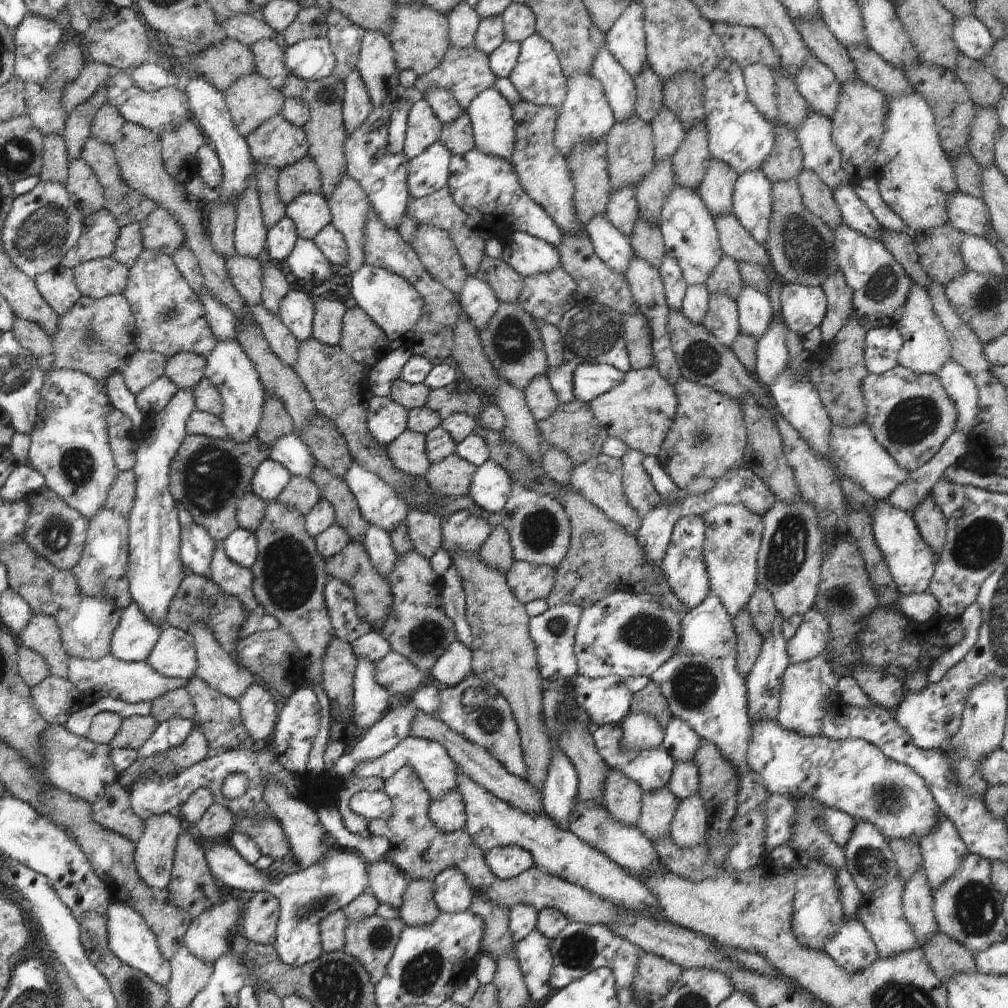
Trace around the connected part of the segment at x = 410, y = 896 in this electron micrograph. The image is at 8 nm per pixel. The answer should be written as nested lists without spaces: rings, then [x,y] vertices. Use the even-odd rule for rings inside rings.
[[[408,880],[399,910],[399,916],[405,922],[405,926],[425,927],[433,923],[440,913],[434,902],[433,881]]]

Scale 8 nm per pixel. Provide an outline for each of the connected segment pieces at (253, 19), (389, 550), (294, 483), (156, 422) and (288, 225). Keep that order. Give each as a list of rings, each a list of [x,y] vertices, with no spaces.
[[[237,14],[230,19],[218,18],[217,21],[222,25],[228,37],[245,44],[247,47],[259,40],[273,40],[278,36],[278,33],[275,33],[275,30],[267,22],[256,15]]]
[[[369,524],[362,544],[369,554],[372,566],[378,571],[378,574],[388,580],[398,560],[390,535],[376,525]]]
[[[294,475],[275,501],[293,507],[305,517],[320,499],[320,491],[311,478]]]
[[[178,389],[166,406],[152,418],[152,426],[136,444],[136,498],[129,516],[128,580],[131,600],[157,627],[166,623],[168,607],[188,574],[180,558],[181,524],[177,502],[169,491],[171,462],[186,438],[186,421],[195,409],[193,389]]]
[[[286,216],[267,230],[265,257],[276,260],[286,260],[294,250],[299,236],[294,221]]]

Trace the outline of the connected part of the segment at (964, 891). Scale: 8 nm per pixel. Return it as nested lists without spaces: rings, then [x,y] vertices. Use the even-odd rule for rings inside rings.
[[[972,854],[963,859],[959,871],[933,894],[938,930],[965,946],[974,956],[1007,938],[1001,904],[1002,896],[991,882],[990,861]]]

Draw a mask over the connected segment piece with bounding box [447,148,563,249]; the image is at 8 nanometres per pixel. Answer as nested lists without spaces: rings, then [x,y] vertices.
[[[476,148],[461,155],[453,155],[449,162],[447,187],[453,201],[476,221],[491,214],[498,221],[508,220],[504,224],[508,224],[510,230],[527,232],[557,249],[561,245],[563,232],[550,215],[546,214],[546,211],[521,187],[517,172],[508,161],[488,156]]]

